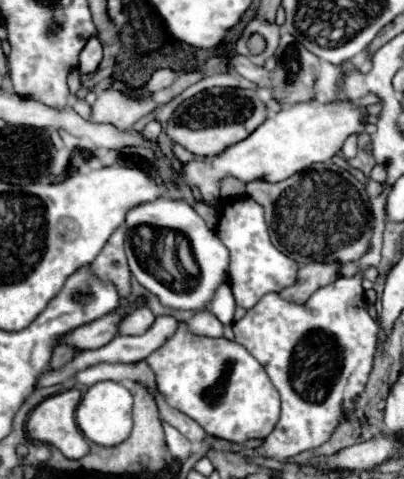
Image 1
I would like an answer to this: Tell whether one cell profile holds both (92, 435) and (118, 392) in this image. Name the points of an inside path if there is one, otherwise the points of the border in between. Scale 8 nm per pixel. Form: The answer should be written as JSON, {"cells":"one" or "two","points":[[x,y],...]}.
{"cells":"one","points":[[108,413]]}

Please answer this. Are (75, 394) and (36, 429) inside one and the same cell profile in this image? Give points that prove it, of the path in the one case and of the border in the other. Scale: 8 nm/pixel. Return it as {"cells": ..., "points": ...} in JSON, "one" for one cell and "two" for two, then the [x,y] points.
{"cells":"one","points":[[54,407]]}

